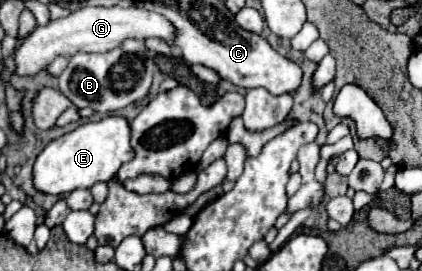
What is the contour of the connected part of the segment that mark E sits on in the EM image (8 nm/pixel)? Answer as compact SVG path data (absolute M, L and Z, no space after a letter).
M106 117L96 123L80 125L78 129L50 141L34 161L32 181L40 193L66 195L74 189L90 189L94 183L110 181L120 165L132 157L134 151L130 147L128 121L124 117Z

